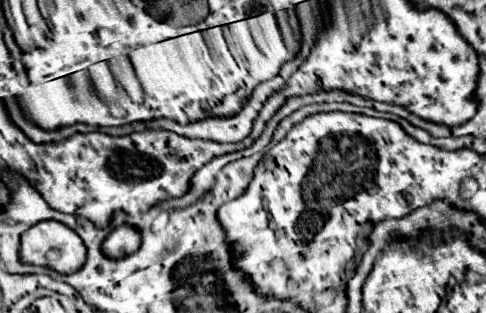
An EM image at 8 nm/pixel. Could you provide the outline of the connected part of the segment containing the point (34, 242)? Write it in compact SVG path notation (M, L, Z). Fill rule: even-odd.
M46 220L46 222L40 222L40 224L32 226L30 230L26 230L24 236L20 238L20 260L24 260L24 264L52 268L58 274L72 274L72 272L82 268L82 264L86 260L86 246L80 240L80 236L74 230L70 230L68 226L64 226L60 222L54 222L54 220ZM52 248L56 248L60 252L58 260L46 258L48 250L52 250Z

